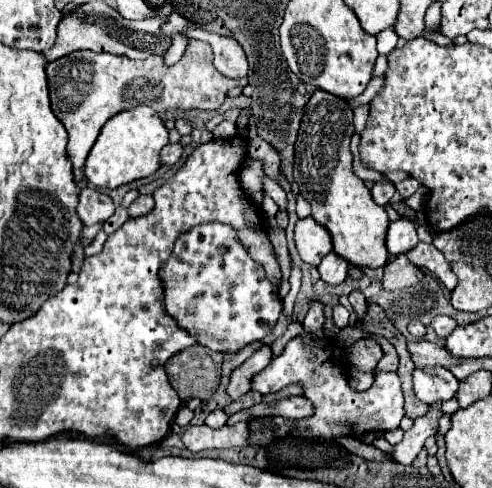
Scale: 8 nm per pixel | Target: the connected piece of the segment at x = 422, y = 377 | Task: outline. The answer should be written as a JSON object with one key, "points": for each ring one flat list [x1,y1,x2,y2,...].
{"points":[[422,367,414,371,414,393,424,403,448,401,456,395,460,381,444,367]]}

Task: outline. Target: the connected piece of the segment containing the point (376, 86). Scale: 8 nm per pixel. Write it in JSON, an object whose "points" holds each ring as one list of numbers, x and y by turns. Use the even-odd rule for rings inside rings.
{"points":[[380,75,380,77,376,77,376,79,372,79,372,83,368,83,368,87,366,87,366,93,360,95,360,99,352,99,352,101,348,101,348,103,350,103,350,105,370,103,370,101,382,91,382,87,384,87,384,79,386,79,386,75]]}

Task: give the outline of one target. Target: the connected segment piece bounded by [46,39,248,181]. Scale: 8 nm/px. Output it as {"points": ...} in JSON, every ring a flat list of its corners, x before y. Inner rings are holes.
{"points":[[192,39,188,43,188,49,184,57,176,65,166,65,164,55,150,55,142,61,128,59,124,55,114,55,114,53,94,53,94,51,74,51,66,57,60,57,56,61,50,61,46,65,46,75,48,75,48,87,50,87,50,103,54,115,62,121,62,125,68,131,68,157,72,159,74,165,74,175,76,181,82,177,84,169,84,159,88,151,92,149,92,143,96,141,96,135,100,133,100,127,116,113,128,109,128,107,138,107,138,105,148,105,154,111,192,111,192,109,218,109,224,99,228,89,232,87,245,87,248,79,242,81,228,79,224,77,212,63,212,47,206,41,196,41]]}

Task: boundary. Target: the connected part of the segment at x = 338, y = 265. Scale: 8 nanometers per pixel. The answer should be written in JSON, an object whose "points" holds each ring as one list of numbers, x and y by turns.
{"points":[[330,253,318,265,318,273,320,273,322,281,326,281,330,285,338,285,346,279,346,267,348,267,348,263,344,259,340,259,340,255]]}

